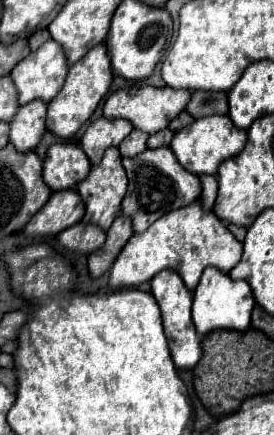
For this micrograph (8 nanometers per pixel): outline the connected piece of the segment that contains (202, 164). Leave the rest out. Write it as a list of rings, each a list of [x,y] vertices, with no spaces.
[[[218,114],[218,116],[208,116],[208,118],[198,118],[190,126],[180,128],[174,138],[170,148],[174,150],[178,162],[192,174],[216,174],[218,166],[222,160],[236,156],[246,144],[246,130],[236,128],[230,120],[230,116]]]

